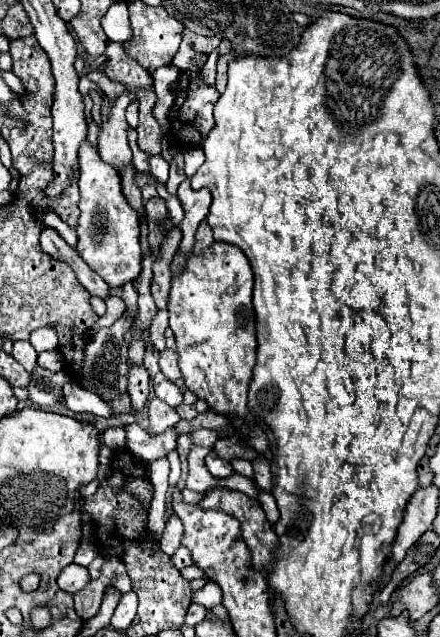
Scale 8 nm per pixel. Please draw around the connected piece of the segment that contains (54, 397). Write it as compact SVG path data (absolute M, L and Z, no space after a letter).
M36 365L36 371L32 373L32 381L28 385L30 401L34 401L40 409L48 409L52 405L62 405L64 403L62 387L66 383L70 383L70 377L64 375L62 371L52 373L52 371L46 371Z

